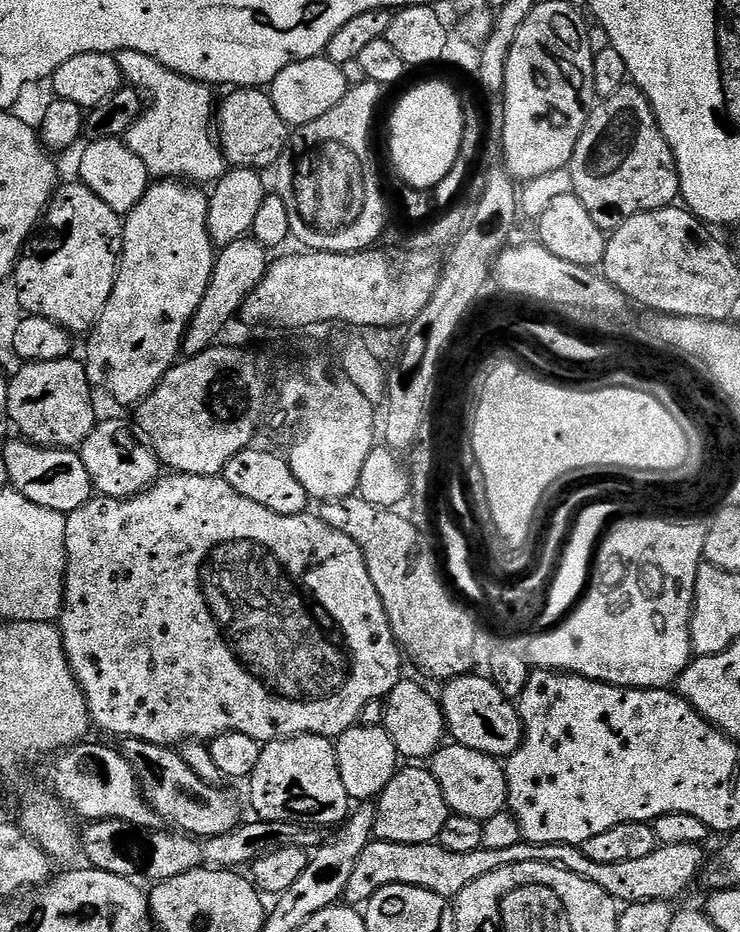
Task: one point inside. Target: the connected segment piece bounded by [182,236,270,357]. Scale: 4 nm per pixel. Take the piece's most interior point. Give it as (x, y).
(240, 266)

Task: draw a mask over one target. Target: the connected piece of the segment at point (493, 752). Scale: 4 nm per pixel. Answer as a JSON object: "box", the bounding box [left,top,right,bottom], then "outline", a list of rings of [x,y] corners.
{"box":[439,674,524,758],"outline":[[[469,674],[447,681],[444,693],[439,693],[440,708],[444,711],[446,732],[455,743],[487,756],[507,758],[524,741],[524,723],[520,721],[519,707],[508,699],[487,675]]]}

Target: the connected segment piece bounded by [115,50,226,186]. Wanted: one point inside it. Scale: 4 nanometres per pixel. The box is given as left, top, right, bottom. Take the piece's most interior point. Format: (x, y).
(181, 146)

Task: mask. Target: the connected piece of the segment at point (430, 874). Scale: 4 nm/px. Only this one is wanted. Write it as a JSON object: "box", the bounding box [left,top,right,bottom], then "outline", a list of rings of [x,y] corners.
{"box":[343,839,706,906],"outline":[[[373,839],[371,844],[362,850],[358,862],[354,866],[354,874],[350,874],[350,882],[346,886],[343,899],[349,905],[360,906],[378,894],[386,886],[401,884],[414,886],[422,890],[430,890],[445,898],[455,898],[470,886],[470,882],[478,882],[478,878],[486,878],[494,870],[502,870],[506,866],[518,866],[522,862],[542,862],[546,866],[558,866],[558,870],[570,870],[570,874],[578,874],[578,878],[586,878],[586,882],[594,882],[594,886],[602,886],[606,894],[610,894],[625,905],[646,902],[647,900],[676,899],[691,886],[703,873],[706,867],[706,852],[701,845],[670,846],[660,844],[646,858],[633,858],[631,862],[593,862],[586,858],[583,847],[574,844],[530,844],[522,842],[518,846],[509,846],[506,850],[490,850],[479,848],[470,850],[470,854],[454,854],[454,850],[446,850],[440,843],[431,844],[399,844]]]}

